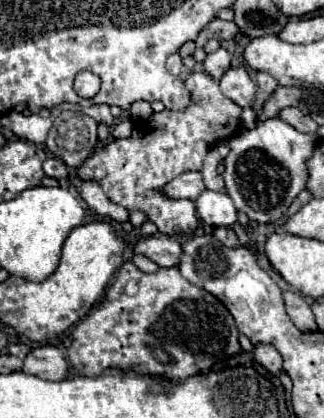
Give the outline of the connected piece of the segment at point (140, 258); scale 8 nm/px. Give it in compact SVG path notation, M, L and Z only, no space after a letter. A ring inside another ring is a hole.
M141 253L133 255L133 263L135 263L141 271L145 271L145 273L153 273L153 271L157 271L157 265L155 265L151 259L147 259L145 255L141 255Z

